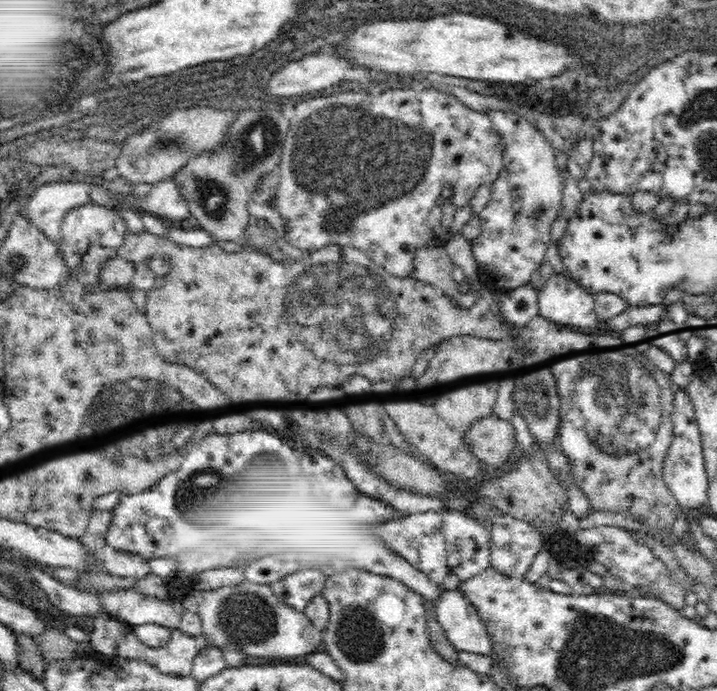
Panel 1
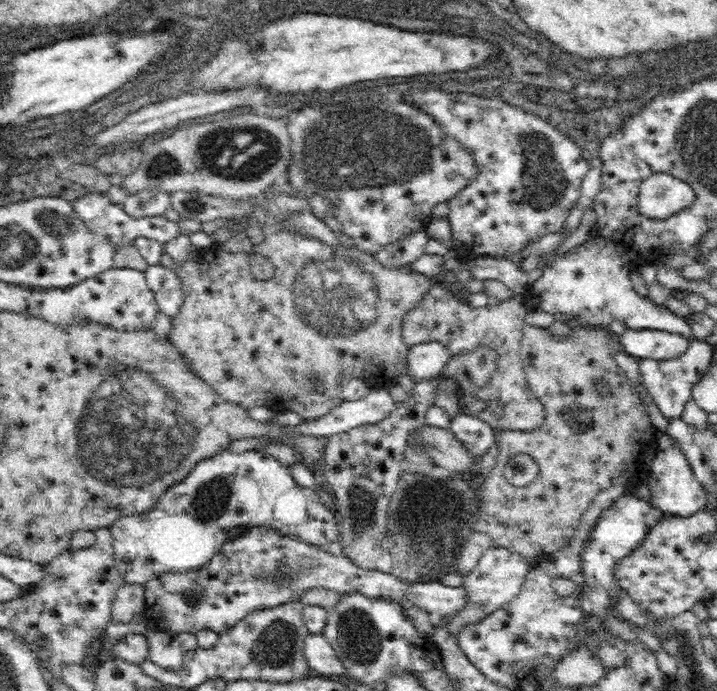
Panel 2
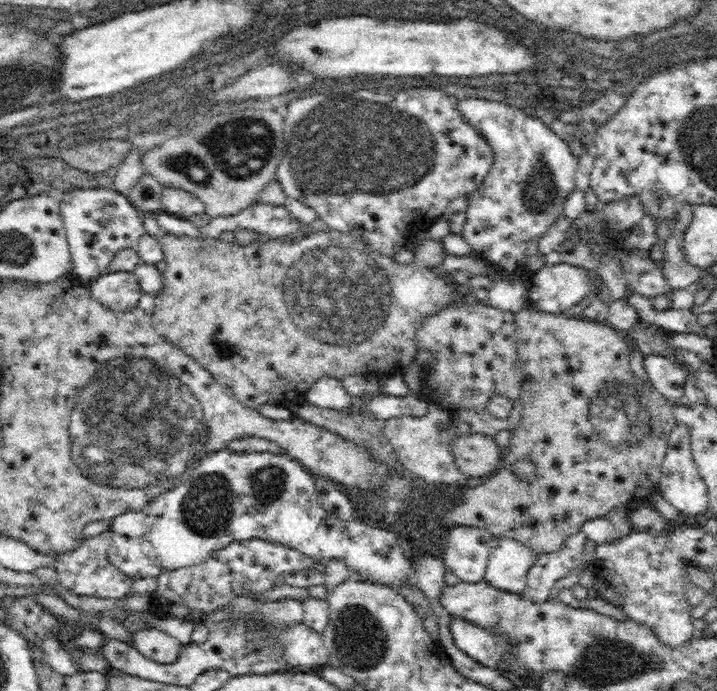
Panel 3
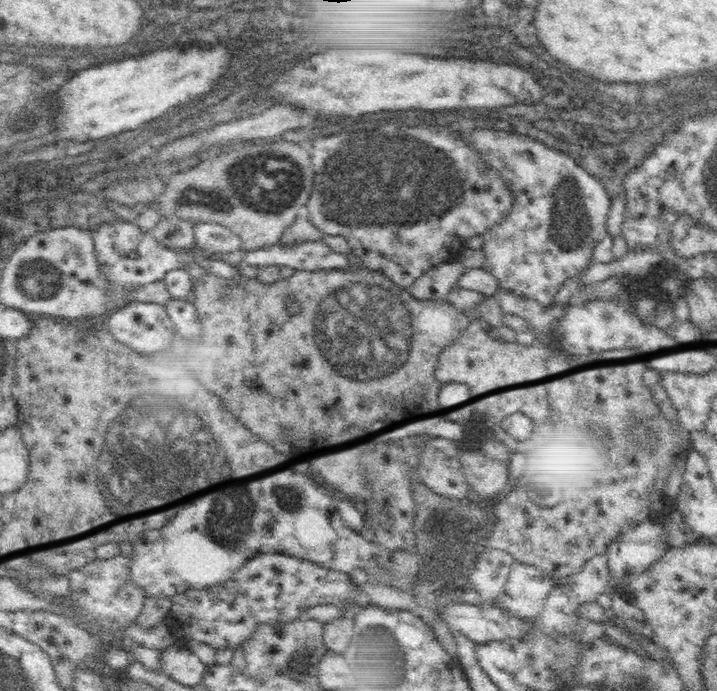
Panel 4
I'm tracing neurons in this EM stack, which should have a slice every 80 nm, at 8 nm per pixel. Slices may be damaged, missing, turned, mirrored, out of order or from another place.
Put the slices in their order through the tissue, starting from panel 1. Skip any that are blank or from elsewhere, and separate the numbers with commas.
1, 3, 4, 2

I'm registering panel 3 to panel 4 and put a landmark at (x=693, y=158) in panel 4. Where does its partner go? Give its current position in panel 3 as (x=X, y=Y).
(x=665, y=119)

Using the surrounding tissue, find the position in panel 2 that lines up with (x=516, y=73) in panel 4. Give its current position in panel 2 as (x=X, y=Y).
(x=489, y=39)

